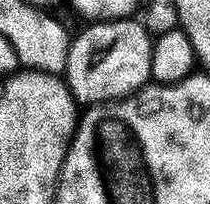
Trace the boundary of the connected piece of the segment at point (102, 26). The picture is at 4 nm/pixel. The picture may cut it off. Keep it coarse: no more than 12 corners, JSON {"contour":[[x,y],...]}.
{"contour":[[142,22],[75,32],[67,89],[83,106],[124,100],[151,80]]}

